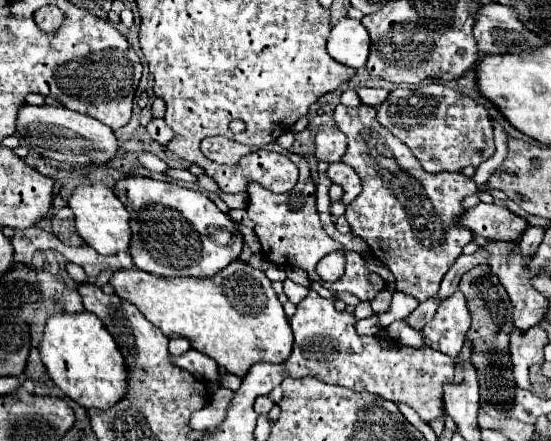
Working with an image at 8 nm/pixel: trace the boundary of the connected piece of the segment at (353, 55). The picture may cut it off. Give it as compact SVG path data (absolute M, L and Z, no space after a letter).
M343 17L331 29L331 35L327 39L327 51L335 61L359 69L365 67L365 61L369 57L369 41L369 33L361 21Z

